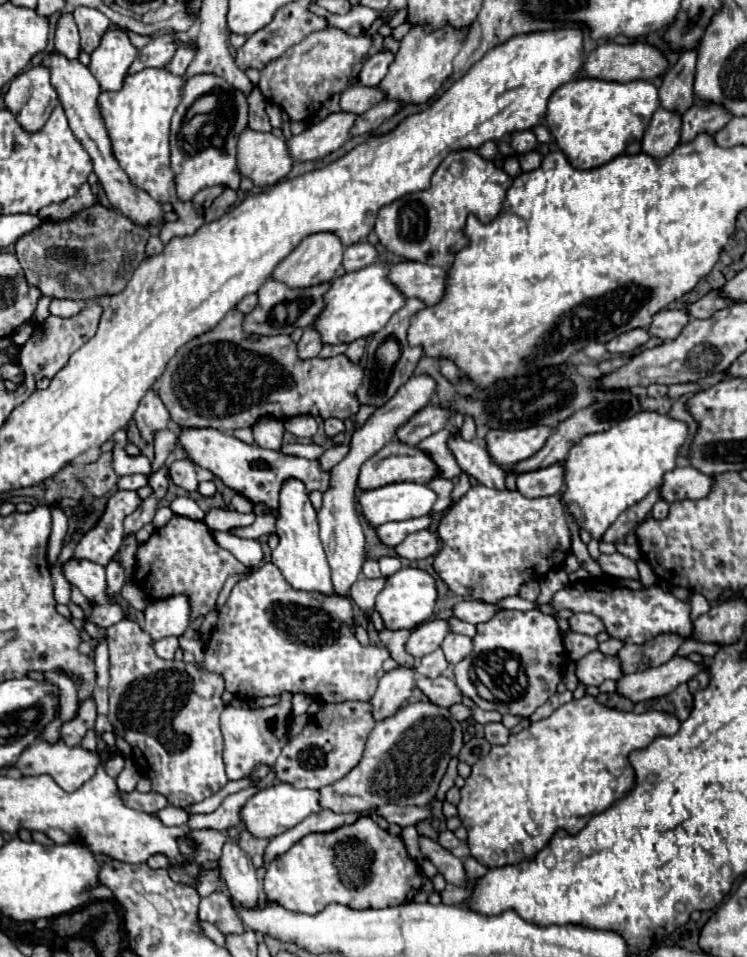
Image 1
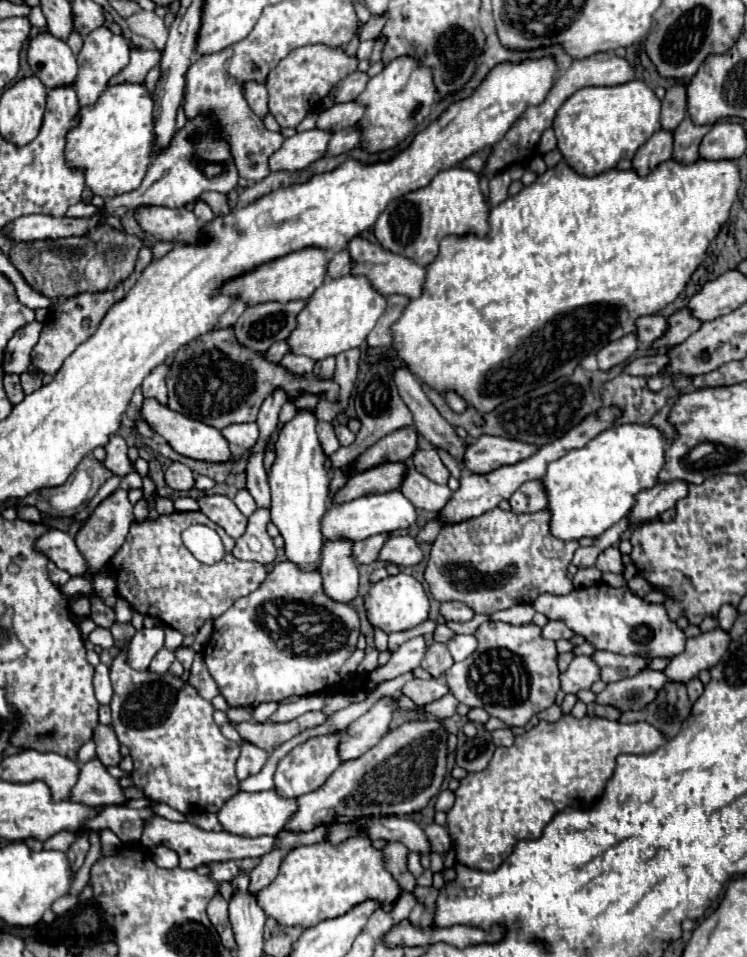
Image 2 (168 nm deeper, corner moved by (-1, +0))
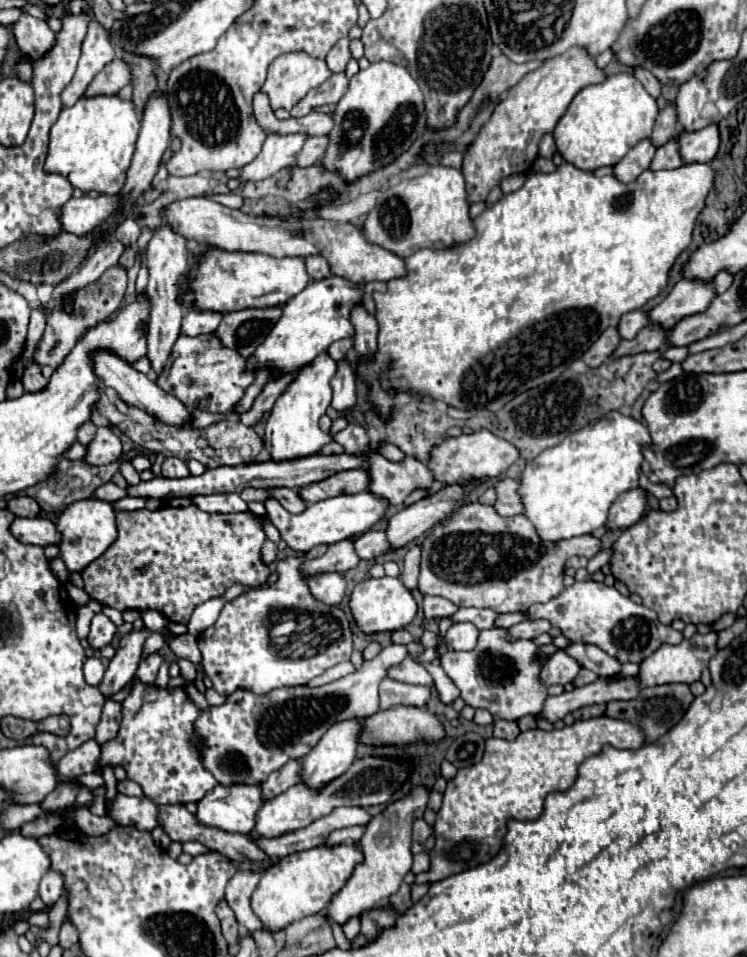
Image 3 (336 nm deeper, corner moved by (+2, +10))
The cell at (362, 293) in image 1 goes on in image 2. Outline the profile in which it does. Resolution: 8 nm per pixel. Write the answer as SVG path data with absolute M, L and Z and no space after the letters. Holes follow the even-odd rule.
M348 274L336 280L324 280L324 284L308 300L306 308L298 314L298 326L288 338L290 350L294 354L322 360L344 350L358 348L378 318L386 312L386 306L386 298L370 284L366 276Z

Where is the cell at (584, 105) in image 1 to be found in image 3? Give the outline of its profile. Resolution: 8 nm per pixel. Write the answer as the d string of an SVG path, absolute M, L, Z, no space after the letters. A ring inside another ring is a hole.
M619 72L607 76L601 84L583 88L557 122L553 138L565 162L591 172L601 166L615 166L637 142L649 138L657 114L657 102L641 82L633 74Z

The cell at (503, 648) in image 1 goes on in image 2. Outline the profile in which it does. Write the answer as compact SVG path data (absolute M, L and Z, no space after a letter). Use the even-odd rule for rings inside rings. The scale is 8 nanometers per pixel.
M492 620L482 622L474 632L478 640L476 652L446 672L450 692L470 708L484 708L508 726L524 726L534 714L550 708L560 690L556 644L544 640L540 632L542 628L532 622L526 626Z

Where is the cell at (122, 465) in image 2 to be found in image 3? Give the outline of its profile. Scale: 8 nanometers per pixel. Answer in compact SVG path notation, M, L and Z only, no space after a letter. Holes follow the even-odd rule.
M97 428L93 440L87 444L85 452L85 462L91 466L103 466L111 464L121 456L121 440L113 432L113 428Z

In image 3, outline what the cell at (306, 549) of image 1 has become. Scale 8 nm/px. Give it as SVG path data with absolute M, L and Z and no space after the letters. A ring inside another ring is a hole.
M319 354L311 364L303 366L295 380L285 388L285 392L275 400L267 426L265 426L265 448L271 452L273 460L289 460L311 456L321 450L323 444L333 440L329 434L319 430L319 418L331 404L331 378L337 372L337 362L327 354Z

